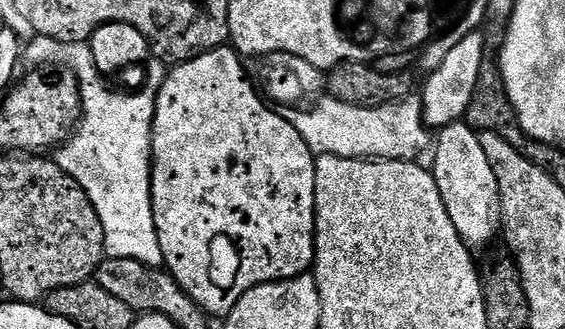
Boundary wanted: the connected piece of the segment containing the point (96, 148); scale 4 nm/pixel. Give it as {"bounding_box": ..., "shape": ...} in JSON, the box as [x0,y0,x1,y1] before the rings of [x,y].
{"bounding_box":[27,36,169,267],"shape":[[[40,36],[34,37],[34,42],[27,46],[27,54],[34,58],[37,62],[57,62],[62,58],[62,63],[68,64],[73,73],[77,75],[81,84],[81,99],[83,101],[83,113],[81,121],[75,131],[70,137],[67,143],[67,149],[73,153],[73,158],[77,161],[77,166],[81,170],[85,170],[84,187],[85,191],[88,192],[90,200],[93,201],[93,207],[97,209],[97,215],[101,218],[101,221],[105,224],[105,252],[108,257],[111,258],[130,258],[131,260],[139,260],[143,264],[148,266],[160,267],[165,261],[165,253],[161,251],[161,244],[159,242],[159,236],[157,235],[157,224],[155,222],[155,216],[153,215],[153,150],[154,150],[154,118],[157,115],[157,94],[165,83],[165,78],[169,71],[167,65],[159,58],[159,56],[152,57],[146,68],[148,70],[148,84],[149,86],[143,89],[141,92],[135,94],[120,94],[117,90],[112,90],[108,86],[106,79],[103,77],[100,70],[97,69],[95,62],[95,56],[93,55],[93,49],[88,44],[62,44],[56,41],[54,38],[43,38]]]}

